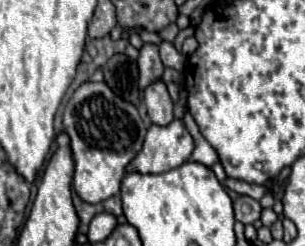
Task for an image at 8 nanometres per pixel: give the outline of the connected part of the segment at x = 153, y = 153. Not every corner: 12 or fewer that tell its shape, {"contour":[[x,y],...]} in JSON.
{"contour":[[182,119],[150,125],[128,171],[164,173],[190,159]]}

